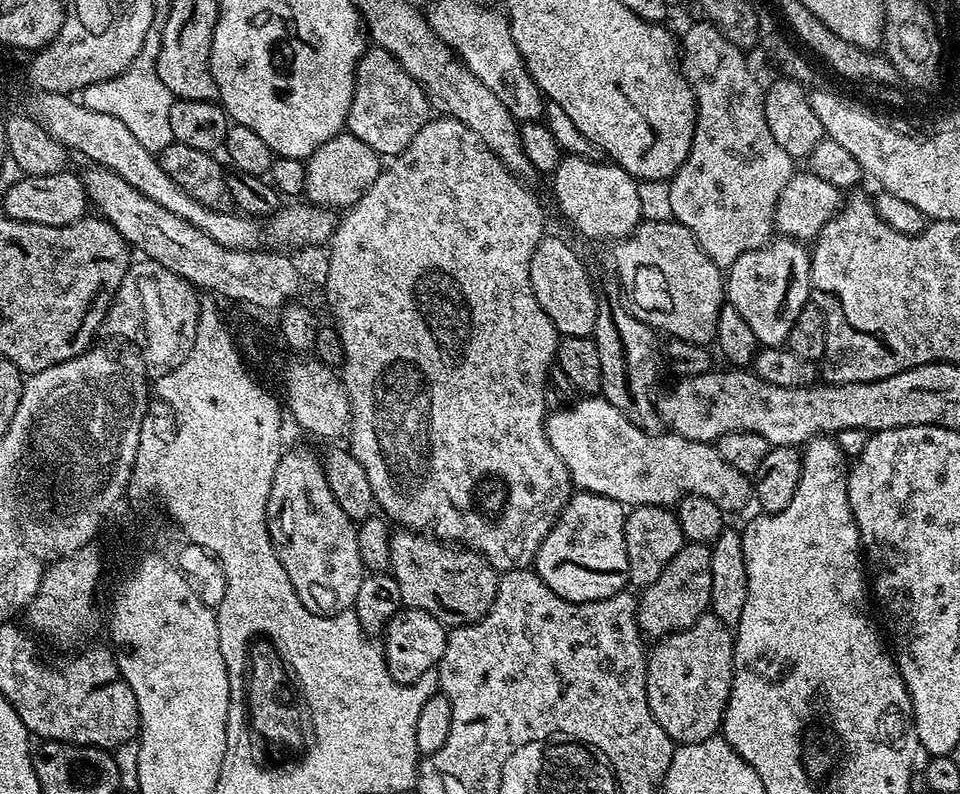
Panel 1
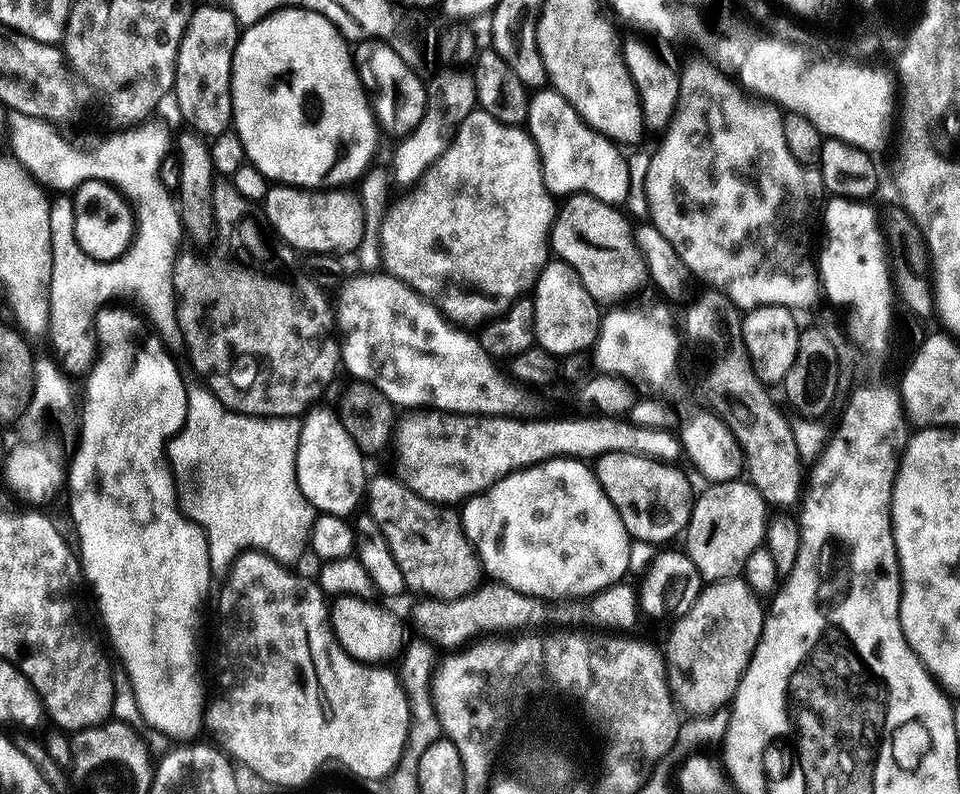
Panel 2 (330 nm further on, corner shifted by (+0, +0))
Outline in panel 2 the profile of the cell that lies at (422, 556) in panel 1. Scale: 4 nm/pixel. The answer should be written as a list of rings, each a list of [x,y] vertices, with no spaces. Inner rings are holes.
[[[388,474],[388,476],[376,476],[373,480],[371,477],[367,481],[366,512],[374,518],[374,522],[378,522],[382,538],[390,542],[390,554],[394,554],[394,558],[398,561],[405,589],[409,593],[420,592],[416,594],[433,600],[457,600],[480,587],[482,583],[480,554],[468,541],[468,535],[464,533],[464,524],[460,521],[460,512],[455,507],[434,504],[414,494],[414,490],[410,490],[402,481],[397,480],[395,475]]]

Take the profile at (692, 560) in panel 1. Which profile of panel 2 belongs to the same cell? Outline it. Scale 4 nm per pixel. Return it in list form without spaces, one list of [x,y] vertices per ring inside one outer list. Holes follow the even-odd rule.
[[[748,480],[709,483],[706,487],[693,501],[690,522],[684,531],[684,550],[696,568],[701,569],[701,579],[705,583],[735,579],[745,571],[750,554],[765,541],[770,517],[768,505]]]

